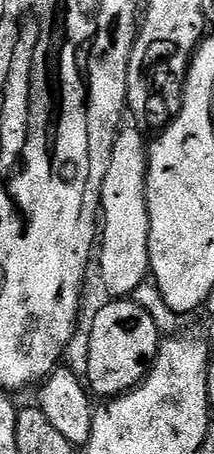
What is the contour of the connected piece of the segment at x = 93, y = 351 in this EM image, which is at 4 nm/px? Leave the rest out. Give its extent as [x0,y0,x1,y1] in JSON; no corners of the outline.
[85,299,161,399]

